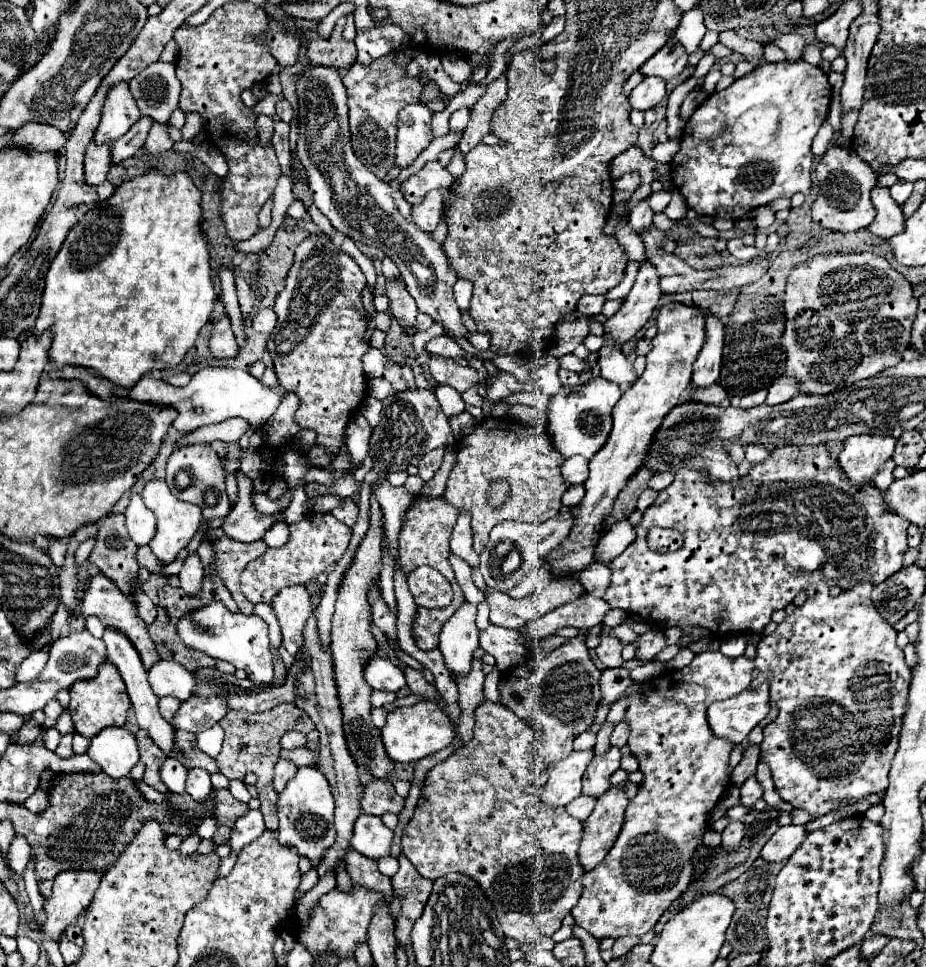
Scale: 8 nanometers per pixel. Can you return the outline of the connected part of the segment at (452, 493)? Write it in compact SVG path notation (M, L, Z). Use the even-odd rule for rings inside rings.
M484 418L478 422L472 434L458 440L456 466L450 472L444 500L452 504L458 512L468 512L472 518L474 550L482 554L488 542L490 530L502 520L518 520L540 524L560 510L560 498L570 488L564 482L562 470L564 458L554 450L550 436L544 428L524 426L512 418ZM490 476L500 476L496 480L506 480L510 486L508 498L502 506L492 506L486 496L486 480Z

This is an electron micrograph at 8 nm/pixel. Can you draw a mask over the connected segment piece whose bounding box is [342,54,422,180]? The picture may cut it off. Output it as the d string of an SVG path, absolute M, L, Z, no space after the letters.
M386 54L370 66L356 62L342 80L348 90L352 148L354 152L358 152L362 164L384 180L390 168L394 166L394 140L398 130L396 116L406 104L420 100L420 78L406 78L406 68L396 66L392 62L392 54Z

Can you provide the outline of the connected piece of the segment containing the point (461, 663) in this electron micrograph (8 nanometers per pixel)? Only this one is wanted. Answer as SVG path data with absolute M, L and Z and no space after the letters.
M464 602L452 618L442 626L440 652L452 674L466 674L470 670L472 652L478 648L476 604Z

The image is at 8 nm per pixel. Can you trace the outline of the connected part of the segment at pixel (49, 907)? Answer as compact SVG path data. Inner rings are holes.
M94 870L60 872L60 876L54 880L52 896L44 902L44 910L48 914L44 932L58 940L62 932L76 922L76 916L88 908L98 884L100 874Z

